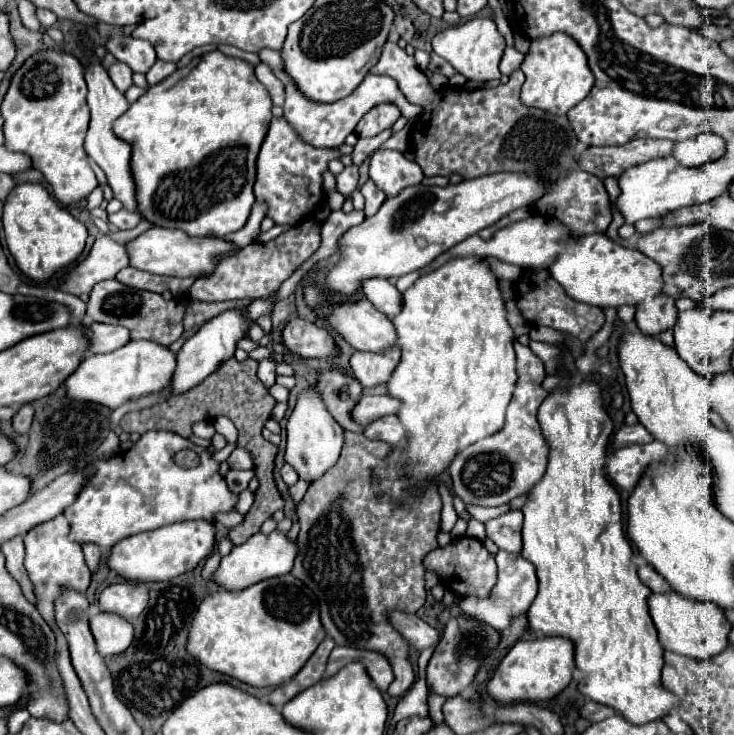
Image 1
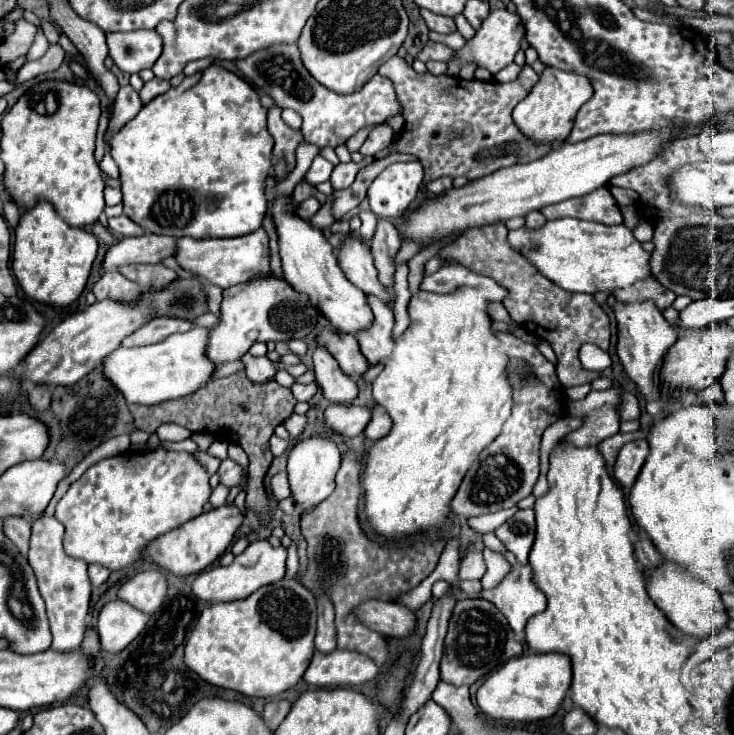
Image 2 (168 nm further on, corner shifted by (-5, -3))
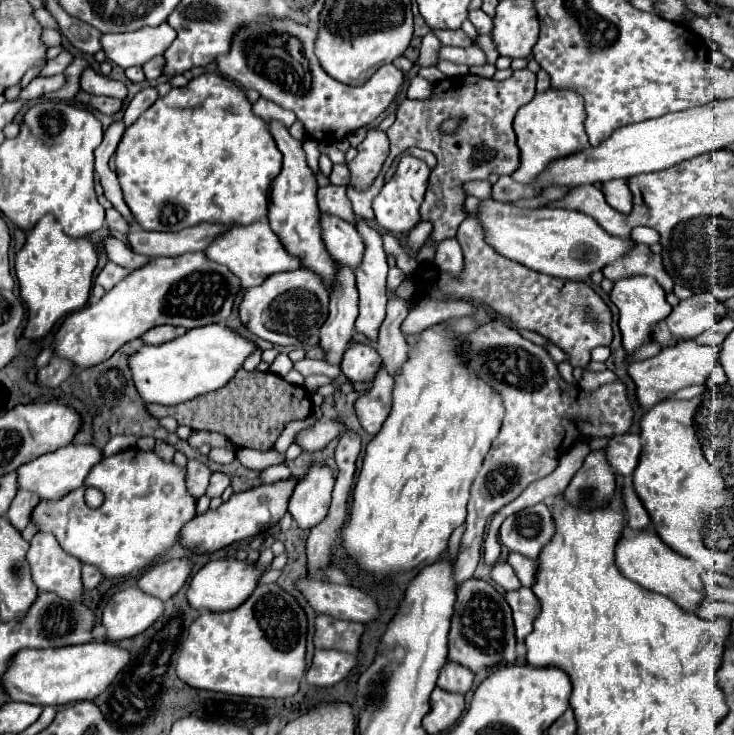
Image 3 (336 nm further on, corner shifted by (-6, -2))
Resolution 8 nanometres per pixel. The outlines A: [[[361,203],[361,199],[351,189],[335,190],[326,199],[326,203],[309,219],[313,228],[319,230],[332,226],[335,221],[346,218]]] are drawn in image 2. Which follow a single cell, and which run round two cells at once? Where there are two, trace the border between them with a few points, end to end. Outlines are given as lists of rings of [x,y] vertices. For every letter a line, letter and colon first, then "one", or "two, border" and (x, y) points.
A: two, border (332, 194), (330, 214), (336, 220)

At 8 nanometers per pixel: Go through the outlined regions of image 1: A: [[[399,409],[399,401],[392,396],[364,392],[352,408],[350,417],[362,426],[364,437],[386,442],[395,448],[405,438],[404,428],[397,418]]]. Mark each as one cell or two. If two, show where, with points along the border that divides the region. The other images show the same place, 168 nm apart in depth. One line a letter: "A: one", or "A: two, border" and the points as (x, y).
A: two, border (396, 415), (394, 413), (383, 415), (362, 428)

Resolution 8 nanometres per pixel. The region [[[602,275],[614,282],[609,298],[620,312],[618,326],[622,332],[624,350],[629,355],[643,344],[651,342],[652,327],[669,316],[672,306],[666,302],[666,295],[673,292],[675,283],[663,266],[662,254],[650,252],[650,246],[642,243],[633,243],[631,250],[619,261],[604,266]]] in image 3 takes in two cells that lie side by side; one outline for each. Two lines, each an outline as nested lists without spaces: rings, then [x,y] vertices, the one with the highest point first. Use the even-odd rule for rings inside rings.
[[[633,243],[631,250],[619,258],[619,261],[604,266],[602,275],[611,281],[632,277],[632,275],[647,275],[654,277],[667,293],[673,292],[675,284],[663,266],[662,254],[650,252],[650,246],[642,243]]]
[[[632,275],[632,277],[621,278],[613,282],[614,288],[612,288],[609,298],[620,312],[618,326],[622,332],[624,350],[629,355],[643,344],[651,342],[652,327],[659,320],[664,320],[669,316],[672,306],[666,302],[667,292],[664,292],[664,288],[656,282],[654,277]]]

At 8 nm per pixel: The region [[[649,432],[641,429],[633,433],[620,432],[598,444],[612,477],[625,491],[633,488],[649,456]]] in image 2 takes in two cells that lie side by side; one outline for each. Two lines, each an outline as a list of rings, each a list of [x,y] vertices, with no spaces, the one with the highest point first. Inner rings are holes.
[[[641,429],[633,433],[620,432],[616,433],[616,435],[612,435],[612,437],[608,437],[608,439],[601,441],[601,443],[598,444],[598,449],[601,452],[601,455],[603,455],[606,466],[608,466],[609,470],[611,470],[612,466],[614,466],[614,462],[616,462],[620,449],[622,449],[624,445],[633,440],[648,440],[649,432],[650,430],[643,431]]]
[[[644,439],[633,440],[620,449],[616,462],[610,471],[614,480],[625,491],[633,488],[649,452],[648,440]]]

